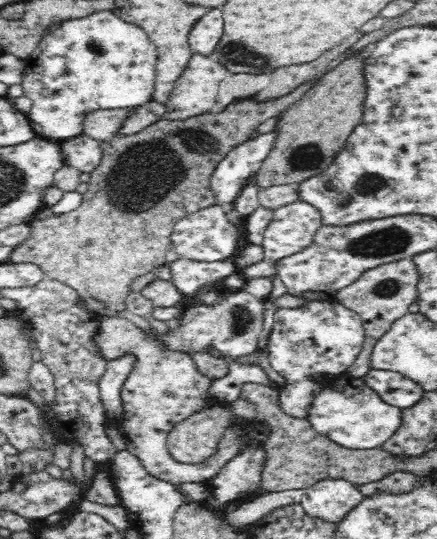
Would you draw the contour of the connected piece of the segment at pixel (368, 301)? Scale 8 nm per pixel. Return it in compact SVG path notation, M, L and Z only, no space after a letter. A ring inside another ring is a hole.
M406 258L372 267L360 275L354 283L336 291L333 300L360 315L365 327L362 351L347 370L347 374L360 378L364 378L368 374L372 368L371 357L374 346L397 319L408 313L408 307L417 299L418 279L419 273L416 264L411 258Z

